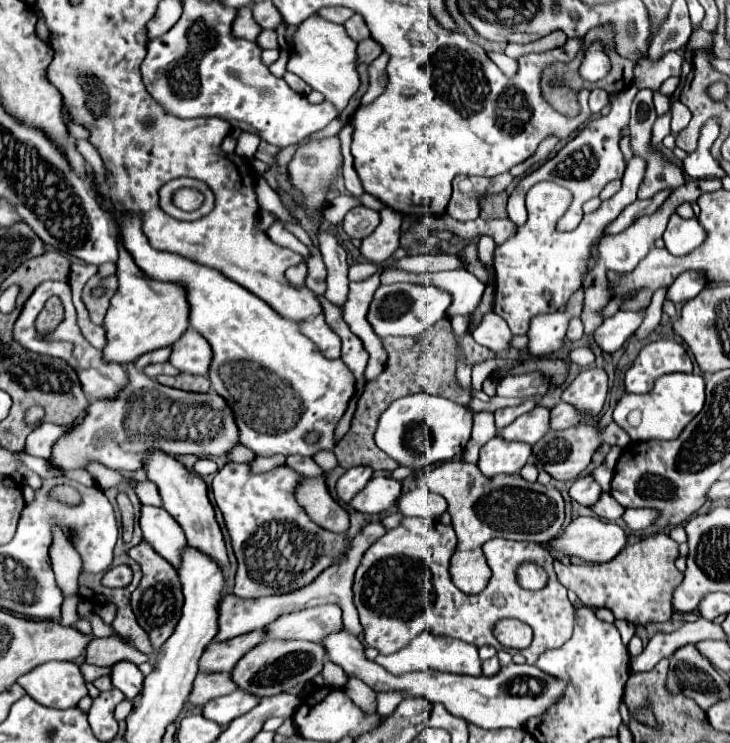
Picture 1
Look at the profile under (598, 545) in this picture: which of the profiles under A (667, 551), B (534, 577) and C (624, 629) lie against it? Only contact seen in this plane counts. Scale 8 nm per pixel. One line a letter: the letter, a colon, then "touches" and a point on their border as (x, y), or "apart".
A: touches (601, 562)
B: apart
C: apart

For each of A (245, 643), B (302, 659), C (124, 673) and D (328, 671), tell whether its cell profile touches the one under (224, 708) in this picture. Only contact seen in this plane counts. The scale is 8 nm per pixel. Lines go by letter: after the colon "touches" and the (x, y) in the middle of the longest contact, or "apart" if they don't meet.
A: apart
B: touches (250, 692)
C: apart
D: apart

